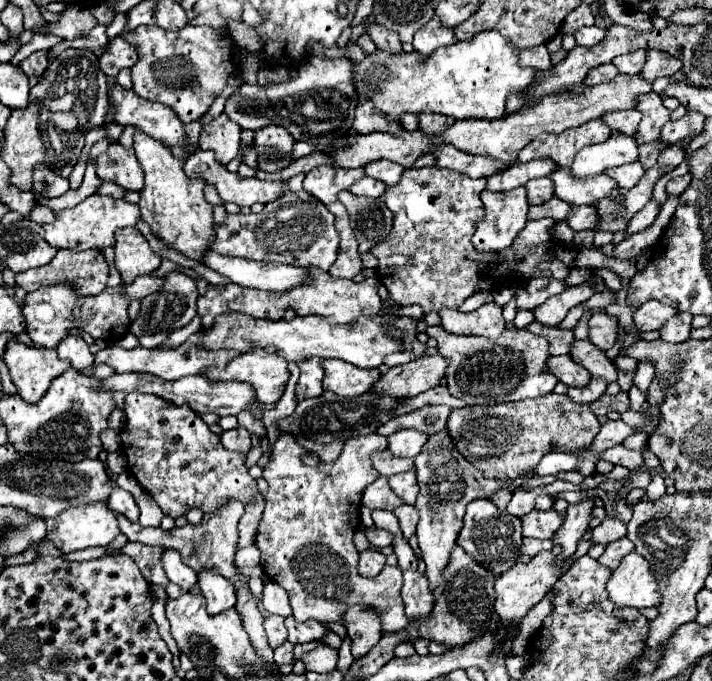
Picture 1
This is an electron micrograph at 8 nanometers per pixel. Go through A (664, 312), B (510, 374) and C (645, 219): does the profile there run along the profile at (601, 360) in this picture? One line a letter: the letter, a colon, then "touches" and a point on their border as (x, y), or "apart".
A: apart
B: apart
C: apart

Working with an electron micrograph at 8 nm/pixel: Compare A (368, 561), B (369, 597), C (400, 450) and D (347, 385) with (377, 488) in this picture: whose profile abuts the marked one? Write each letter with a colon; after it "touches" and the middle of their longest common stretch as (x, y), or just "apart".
A: apart
B: touches (365, 487)
C: apart
D: apart

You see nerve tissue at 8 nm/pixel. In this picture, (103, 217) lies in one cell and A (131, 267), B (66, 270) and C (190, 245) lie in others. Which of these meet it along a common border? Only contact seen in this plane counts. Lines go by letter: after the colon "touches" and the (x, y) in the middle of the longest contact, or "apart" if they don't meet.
A: touches (117, 229)
B: touches (80, 251)
C: touches (140, 211)

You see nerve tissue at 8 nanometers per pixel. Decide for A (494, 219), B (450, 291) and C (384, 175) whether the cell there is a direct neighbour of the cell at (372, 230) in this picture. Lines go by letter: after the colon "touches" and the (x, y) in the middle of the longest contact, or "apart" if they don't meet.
A: apart
B: touches (392, 222)
C: apart

